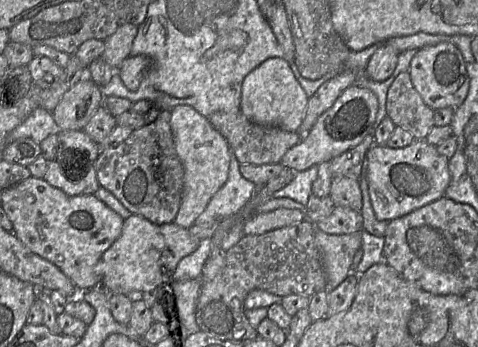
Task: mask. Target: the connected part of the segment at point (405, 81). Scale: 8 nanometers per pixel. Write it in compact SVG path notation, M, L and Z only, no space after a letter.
M409 71L400 73L390 86L386 102L387 114L395 125L409 130L415 139L425 139L435 126L434 110L422 99L414 87Z

